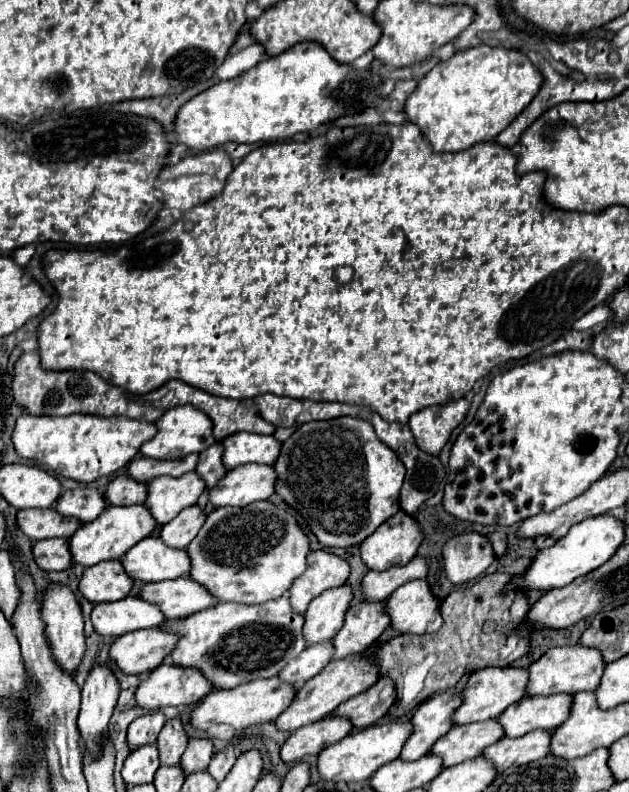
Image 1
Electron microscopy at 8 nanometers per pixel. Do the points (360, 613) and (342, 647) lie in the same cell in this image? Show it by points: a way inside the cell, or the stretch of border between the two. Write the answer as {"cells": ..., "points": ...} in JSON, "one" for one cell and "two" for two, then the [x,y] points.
{"cells":"one","points":[[362,623],[346,645]]}

